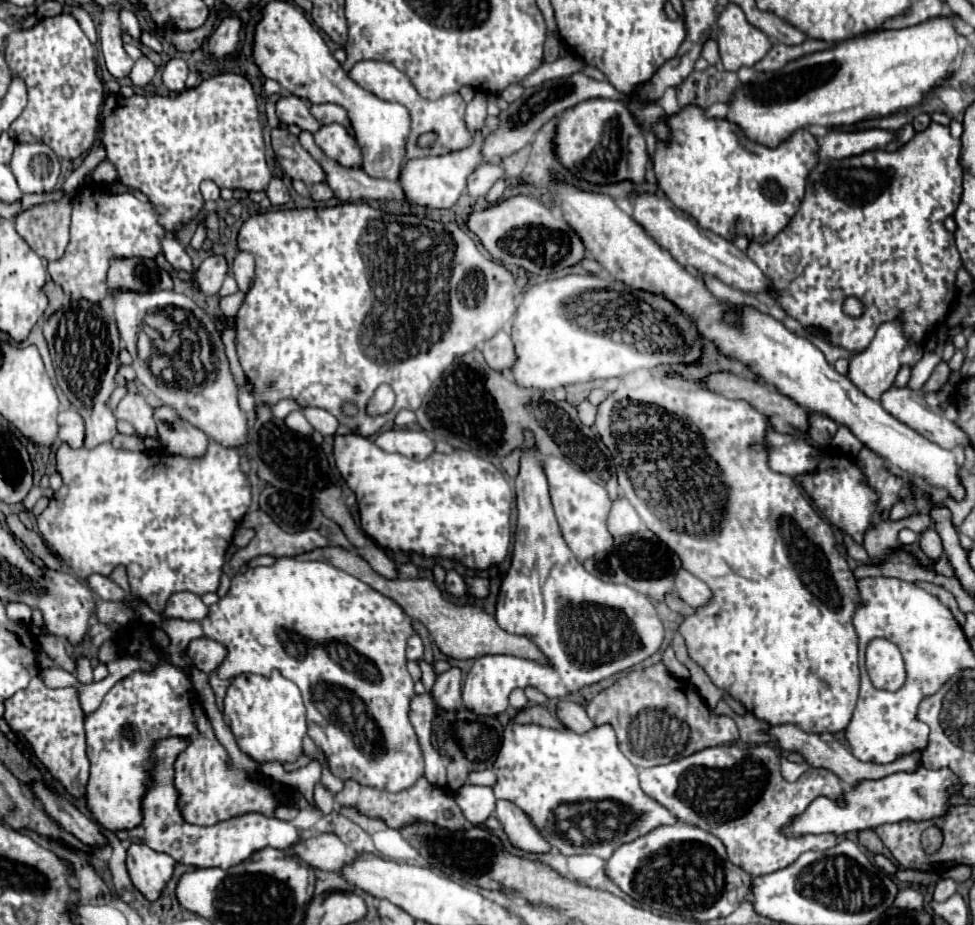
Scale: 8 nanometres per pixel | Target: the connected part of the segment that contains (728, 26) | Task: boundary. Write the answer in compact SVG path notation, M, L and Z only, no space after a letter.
M729 3L717 17L719 57L727 71L737 71L747 65L753 67L771 49L769 37L747 23L739 5Z

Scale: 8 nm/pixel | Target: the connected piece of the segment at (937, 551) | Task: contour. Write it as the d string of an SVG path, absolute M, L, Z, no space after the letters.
M927 527L925 531L921 531L921 535L919 535L919 545L921 545L923 553L925 553L927 557L935 559L935 561L943 555L941 539L939 539L937 531L935 531L935 529L931 529L931 527Z

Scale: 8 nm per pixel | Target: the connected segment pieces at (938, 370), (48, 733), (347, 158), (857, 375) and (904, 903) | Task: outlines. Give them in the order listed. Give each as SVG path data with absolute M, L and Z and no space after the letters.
M941 361L941 363L933 369L933 373L931 373L931 377L927 379L927 383L923 385L923 393L937 393L937 391L941 391L941 389L949 383L949 377L951 377L949 363L947 363L947 361Z
M39 677L31 679L31 683L23 689L17 691L13 697L5 701L5 721L13 727L15 733L25 737L25 741L31 745L35 757L39 763L57 779L65 785L67 793L73 797L85 795L87 787L87 777L89 777L89 759L85 755L85 729L83 729L83 719L85 713L81 711L77 689L65 687L65 689L47 689Z
M331 123L321 127L317 133L313 133L313 139L317 147L323 149L323 153L337 163L343 163L345 167L361 165L361 149L355 143L355 139L347 133L347 129L339 123Z
M899 321L883 323L877 329L869 347L859 351L851 359L849 369L847 369L847 379L851 379L851 383L855 383L855 387L859 387L859 391L863 391L865 395L871 395L871 399L879 401L883 391L887 391L893 385L893 379L895 379L899 367L901 365L915 365L921 359L921 355L923 355L923 349L917 343L905 339Z
M903 889L895 899L895 907L899 909L921 909L923 903L923 895L917 889Z

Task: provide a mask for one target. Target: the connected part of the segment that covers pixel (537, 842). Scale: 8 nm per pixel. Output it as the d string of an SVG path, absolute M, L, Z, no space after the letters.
M497 799L495 815L503 825L503 831L513 847L527 853L547 853L551 849L543 839L543 835L533 827L529 817L513 803L507 803L505 799Z

